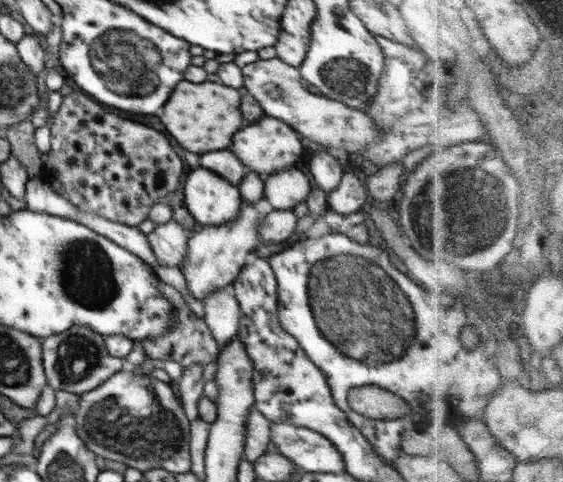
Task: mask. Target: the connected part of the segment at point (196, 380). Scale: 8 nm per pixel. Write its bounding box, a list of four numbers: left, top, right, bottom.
[175,364,204,422]

